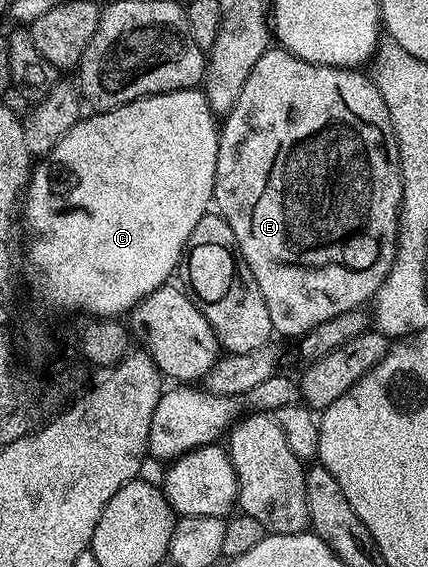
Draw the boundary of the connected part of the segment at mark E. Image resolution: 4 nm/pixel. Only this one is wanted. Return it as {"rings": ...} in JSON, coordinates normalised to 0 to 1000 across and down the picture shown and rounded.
{"rings":[[[626,85],[610,106],[591,113],[591,127],[582,127],[582,141],[572,141],[563,169],[554,169],[554,183],[516,215],[498,363],[530,390],[535,402],[544,402],[544,416],[554,416],[563,451],[591,480],[591,494],[600,494],[610,522],[619,522],[619,543],[629,543],[633,578],[645,591],[706,593],[797,550],[841,545],[850,538],[846,533],[860,534],[886,511],[923,457],[932,418],[932,362],[942,344],[932,256],[918,233],[909,190],[900,190],[900,176],[890,176],[890,162],[860,132],[855,138],[839,127],[808,116],[752,116],[708,106],[673,88]]]}

